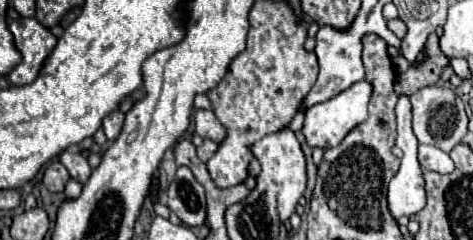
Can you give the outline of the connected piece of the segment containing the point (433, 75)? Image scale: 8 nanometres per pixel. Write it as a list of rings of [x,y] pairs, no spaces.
[[[431,33],[427,37],[423,53],[425,53],[423,61],[413,61],[405,73],[397,73],[397,79],[393,85],[393,91],[397,95],[413,93],[425,85],[435,85],[441,75],[441,69],[449,65],[449,59],[445,57],[445,53],[439,47],[437,33]]]

